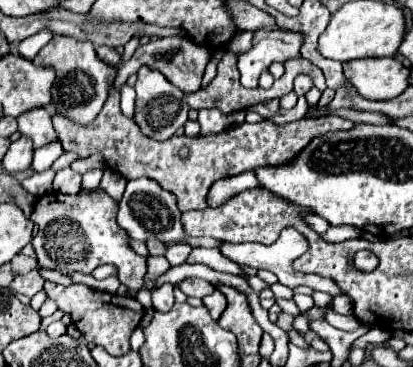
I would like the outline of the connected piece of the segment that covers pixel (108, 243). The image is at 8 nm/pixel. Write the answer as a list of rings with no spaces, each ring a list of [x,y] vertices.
[[[81,190],[75,196],[51,192],[38,197],[31,220],[39,226],[33,238],[33,248],[41,268],[59,270],[63,274],[83,272],[91,274],[101,264],[117,266],[118,279],[131,294],[143,286],[147,262],[129,246],[129,234],[117,224],[117,202],[103,190]]]

